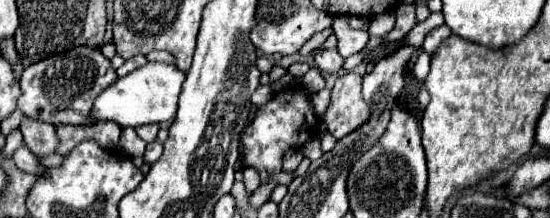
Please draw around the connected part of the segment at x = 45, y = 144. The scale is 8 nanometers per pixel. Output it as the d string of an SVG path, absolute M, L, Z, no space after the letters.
M23 119L21 121L21 133L25 139L25 145L31 149L31 153L35 153L37 157L47 157L53 155L59 147L59 137L55 127L51 127L49 123L39 123L33 119Z

